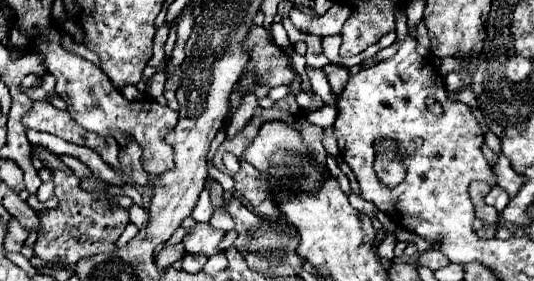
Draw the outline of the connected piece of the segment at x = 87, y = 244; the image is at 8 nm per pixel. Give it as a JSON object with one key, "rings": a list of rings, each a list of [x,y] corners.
{"rings":[[[35,148],[35,156],[43,162],[45,168],[51,170],[51,182],[55,184],[55,196],[59,198],[57,208],[53,210],[41,210],[39,216],[39,236],[33,246],[35,256],[39,256],[45,262],[55,262],[63,258],[67,264],[77,264],[81,258],[91,258],[99,252],[111,252],[115,250],[115,240],[121,236],[125,224],[127,224],[127,212],[115,210],[115,214],[107,214],[99,202],[91,202],[83,190],[79,190],[79,180],[75,172],[65,166],[59,156],[45,148]]]}

